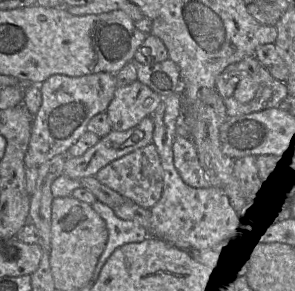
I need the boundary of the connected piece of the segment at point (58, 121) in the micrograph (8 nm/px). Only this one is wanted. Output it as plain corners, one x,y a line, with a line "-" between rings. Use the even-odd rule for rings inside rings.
107,72
80,77
56,74
38,86
42,103
32,118
29,146
24,157
25,168
38,168
56,155
67,154
68,149
87,132
89,121
107,110
117,88
115,74

